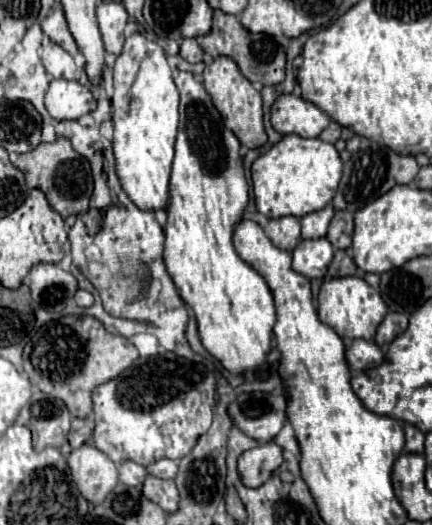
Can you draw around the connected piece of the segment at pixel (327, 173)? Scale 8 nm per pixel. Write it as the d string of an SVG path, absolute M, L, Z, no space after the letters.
M288 134L252 164L256 208L268 218L282 218L290 214L302 218L332 202L341 177L342 160L334 144L320 138L308 140L298 134Z

